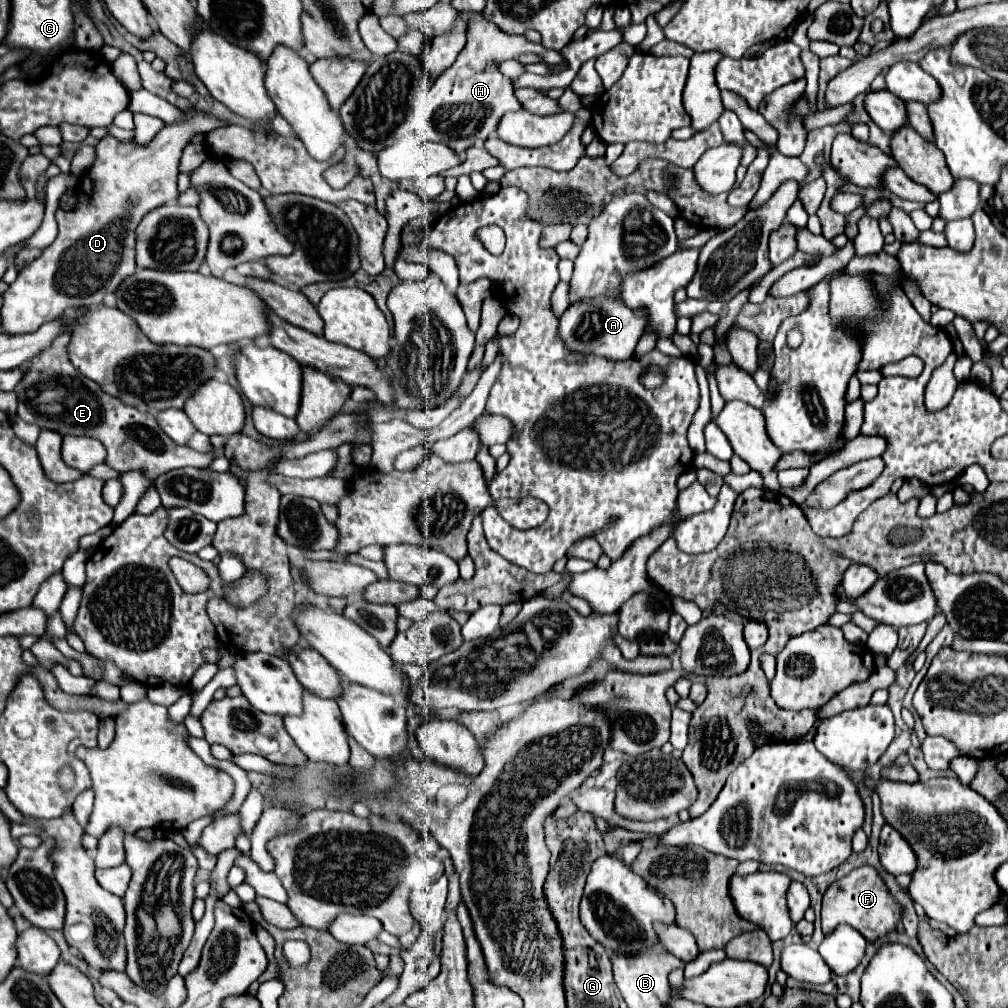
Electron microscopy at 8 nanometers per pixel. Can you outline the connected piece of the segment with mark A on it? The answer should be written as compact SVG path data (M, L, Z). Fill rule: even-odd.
M596 298L596 300L584 300L584 302L578 302L578 304L572 304L572 308L568 308L562 316L560 316L560 326L558 326L558 338L562 340L562 342L568 342L568 348L570 348L570 342L578 342L580 344L580 348L578 348L578 352L582 352L582 354L594 354L594 356L602 356L602 358L610 358L610 360L626 360L626 356L632 356L632 352L634 352L634 348L636 348L636 344L638 344L638 340L640 340L640 336L642 336L642 332L644 332L644 324L646 324L646 318L644 318L644 312L632 312L630 308L626 308L624 306L624 302L622 300L608 300L608 298Z

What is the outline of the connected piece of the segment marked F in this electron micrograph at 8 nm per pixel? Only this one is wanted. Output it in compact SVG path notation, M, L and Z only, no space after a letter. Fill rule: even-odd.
M860 866L854 868L844 878L832 882L822 898L822 932L828 936L834 932L834 926L838 924L850 924L856 928L868 942L876 942L878 938L888 936L890 932L898 930L898 924L902 922L904 908L902 904L890 894L886 882L880 878L874 866Z

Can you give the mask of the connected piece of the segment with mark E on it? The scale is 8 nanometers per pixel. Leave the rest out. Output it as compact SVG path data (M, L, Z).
M70 332L62 334L54 344L42 352L26 370L24 380L18 384L18 416L24 422L38 424L40 428L50 428L62 436L94 436L98 438L108 456L106 464L118 472L138 470L148 480L156 480L162 472L194 466L208 468L212 462L210 454L196 452L186 446L178 446L158 428L156 416L150 412L140 412L134 406L124 406L118 398L102 392L94 380L82 376L66 358L66 344L70 342Z

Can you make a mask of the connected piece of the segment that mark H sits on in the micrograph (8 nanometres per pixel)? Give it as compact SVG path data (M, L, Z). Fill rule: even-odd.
M462 12L462 14L466 14L466 20L470 20L470 24L466 24L466 48L462 48L462 52L458 54L458 60L450 68L446 68L446 72L442 72L442 76L438 76L438 80L430 88L430 92L434 92L436 142L446 144L448 148L452 148L458 154L462 154L466 148L470 148L476 140L486 140L496 130L500 118L506 112L522 110L520 102L514 96L510 78L504 78L498 72L498 68L494 66L494 60L500 62L506 58L516 58L521 53L535 53L541 56L546 64L567 62L559 51L547 49L542 44L532 44L526 40L526 36L510 36L510 34L494 28L494 24L490 24L490 20L482 20L482 16L478 16L478 12Z

